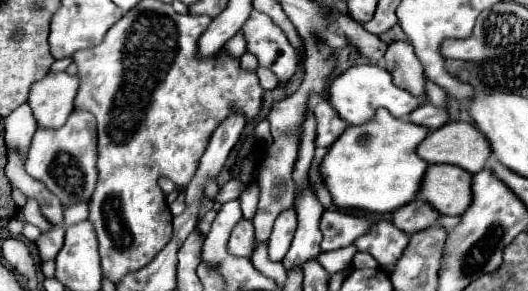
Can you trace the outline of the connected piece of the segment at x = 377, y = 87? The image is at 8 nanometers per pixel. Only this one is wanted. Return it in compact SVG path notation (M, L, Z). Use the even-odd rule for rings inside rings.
M357 65L347 69L343 75L339 75L329 89L329 101L339 111L339 115L351 123L351 125L363 125L369 123L375 117L375 111L385 107L395 117L407 117L417 107L421 107L427 101L427 95L413 97L411 93L399 89L393 85L393 77L379 65Z

